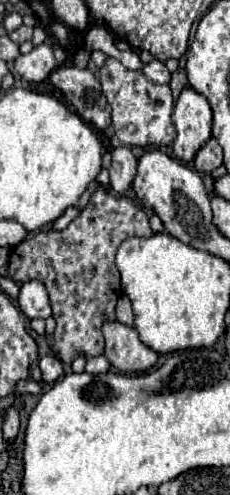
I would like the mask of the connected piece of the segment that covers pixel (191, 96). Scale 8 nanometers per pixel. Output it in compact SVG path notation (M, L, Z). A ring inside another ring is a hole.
M192 88L182 90L172 112L172 122L176 128L176 138L172 144L174 156L190 164L210 138L212 110L208 100Z

